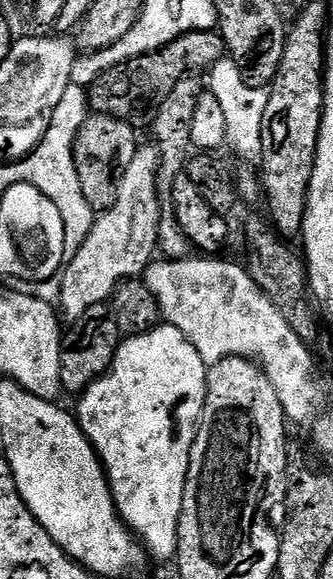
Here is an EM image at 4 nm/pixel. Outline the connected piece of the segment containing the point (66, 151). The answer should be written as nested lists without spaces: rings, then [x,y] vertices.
[[[71,82],[64,90],[60,102],[51,109],[44,135],[32,153],[23,162],[17,163],[17,183],[30,182],[38,188],[63,216],[65,226],[64,258],[68,261],[76,256],[84,239],[94,228],[96,212],[80,190],[78,168],[75,166],[74,144],[79,129],[88,119],[88,98],[85,85]]]

